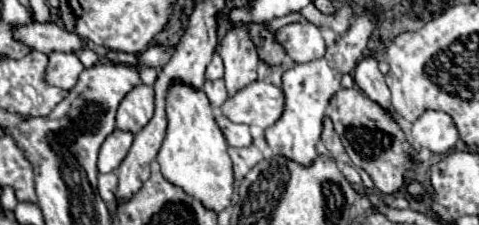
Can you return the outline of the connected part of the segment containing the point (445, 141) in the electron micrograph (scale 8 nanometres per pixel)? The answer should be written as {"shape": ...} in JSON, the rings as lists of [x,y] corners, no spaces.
{"shape":[[[425,111],[411,127],[411,139],[419,145],[429,149],[431,153],[445,155],[449,153],[459,135],[455,129],[453,119],[443,111]]]}

